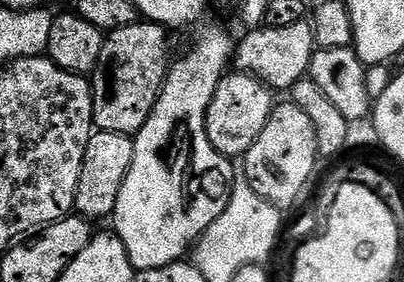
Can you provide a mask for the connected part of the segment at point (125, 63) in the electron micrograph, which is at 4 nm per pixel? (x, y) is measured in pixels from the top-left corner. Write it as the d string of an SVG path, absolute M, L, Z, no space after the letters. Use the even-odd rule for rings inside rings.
M147 21L107 32L102 57L90 76L96 131L135 136L146 125L168 76L168 35L161 23Z

